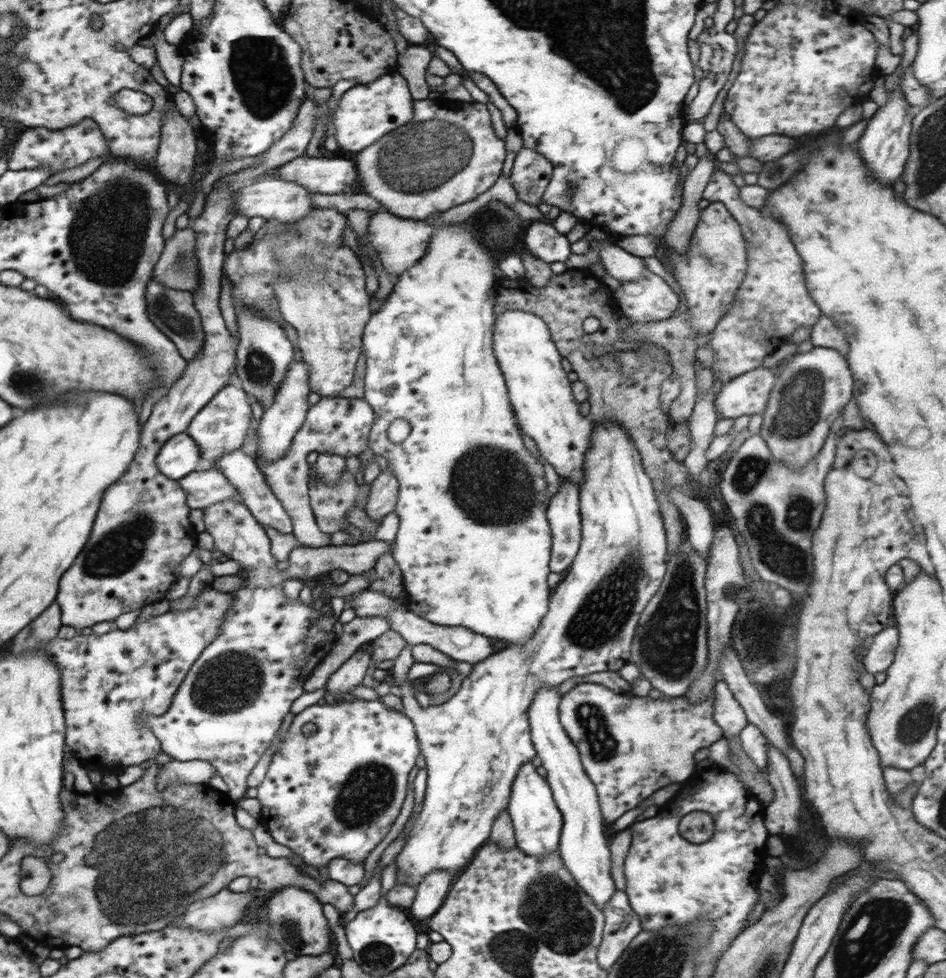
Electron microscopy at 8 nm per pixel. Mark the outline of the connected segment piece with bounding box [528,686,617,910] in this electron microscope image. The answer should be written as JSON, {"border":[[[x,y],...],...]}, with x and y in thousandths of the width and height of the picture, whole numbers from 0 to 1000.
{"border":[[[575,701],[558,722],[561,757],[568,774],[577,785],[577,798],[581,804],[588,824],[594,831],[595,845],[592,853],[590,873],[598,890],[609,904],[635,930],[647,918],[652,908],[647,899],[647,879],[641,855],[641,838],[636,834],[629,803],[619,792],[612,768],[591,738],[593,712],[588,701]]]}

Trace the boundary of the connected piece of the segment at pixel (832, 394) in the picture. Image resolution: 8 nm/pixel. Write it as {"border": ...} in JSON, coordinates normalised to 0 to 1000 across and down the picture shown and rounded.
{"border":[[[860,355],[856,360],[848,362],[841,360],[833,370],[829,369],[822,374],[821,384],[822,389],[815,401],[812,415],[805,423],[807,433],[802,444],[811,452],[820,470],[827,470],[836,479],[848,479],[867,462],[873,447],[877,444],[877,436],[896,413],[904,392],[894,366],[886,358],[871,355]]]}

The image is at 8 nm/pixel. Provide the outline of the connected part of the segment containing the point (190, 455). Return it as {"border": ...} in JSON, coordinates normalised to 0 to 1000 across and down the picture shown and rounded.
{"border":[[[198,442],[184,445],[171,456],[166,478],[182,491],[190,491],[207,481],[207,474],[211,472],[211,457]]]}

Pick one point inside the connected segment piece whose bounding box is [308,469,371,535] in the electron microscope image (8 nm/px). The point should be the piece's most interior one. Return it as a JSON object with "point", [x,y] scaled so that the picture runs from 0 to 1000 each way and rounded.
{"point":[349,515]}

